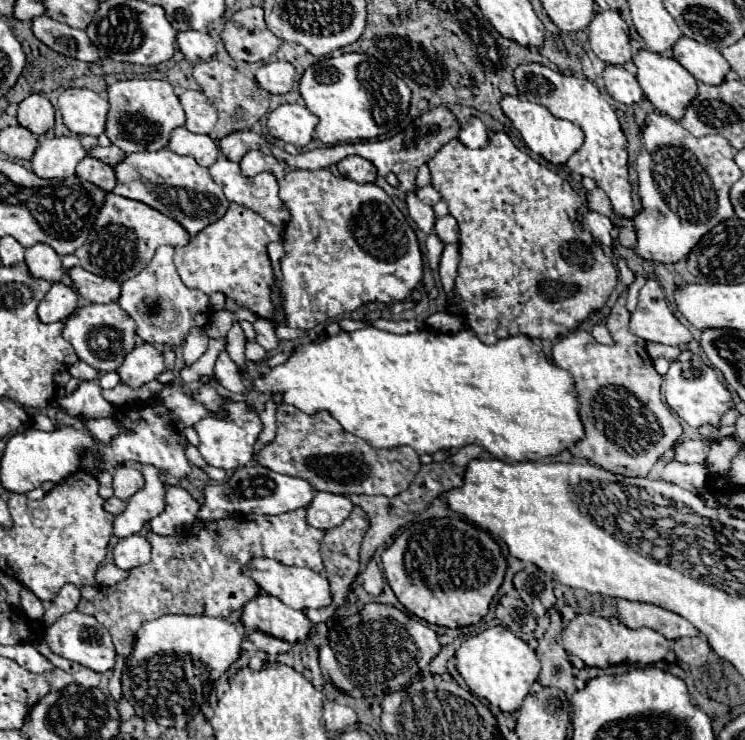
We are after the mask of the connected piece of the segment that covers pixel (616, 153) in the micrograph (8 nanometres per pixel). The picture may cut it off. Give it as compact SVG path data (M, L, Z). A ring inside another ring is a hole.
M521 64L515 68L515 86L521 96L525 96L529 102L537 102L545 106L553 116L571 120L585 132L583 146L567 160L567 166L571 172L577 172L581 176L591 176L599 188L607 192L611 198L611 204L615 212L633 218L635 208L631 202L631 184L627 176L627 140L621 132L619 120L615 116L615 110L609 106L609 102L601 96L597 86L587 78L567 76L561 72L555 72L543 64Z

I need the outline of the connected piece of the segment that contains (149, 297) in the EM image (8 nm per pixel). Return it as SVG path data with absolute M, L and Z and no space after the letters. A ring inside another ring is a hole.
M159 246L153 260L149 262L149 266L143 268L131 280L123 282L123 290L121 290L121 296L117 302L137 322L137 334L143 342L179 346L185 340L189 328L205 326L211 318L209 296L203 294L201 290L187 288L181 282L177 268L173 264L173 254L175 254L175 250L171 246ZM159 302L163 302L163 308L169 308L169 310L157 318L153 306L157 306Z

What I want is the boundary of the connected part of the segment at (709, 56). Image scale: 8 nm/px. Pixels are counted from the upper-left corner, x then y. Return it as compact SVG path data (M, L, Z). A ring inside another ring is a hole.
M681 36L673 46L673 58L705 84L721 84L729 72L729 62L713 46Z

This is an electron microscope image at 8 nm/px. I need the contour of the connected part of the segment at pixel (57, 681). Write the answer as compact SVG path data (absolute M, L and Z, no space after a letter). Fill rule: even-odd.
M53 670L47 678L49 678L49 684L55 690L61 690L61 688L65 688L65 686L69 686L73 682L73 676L67 674L67 672L61 672L61 670Z

